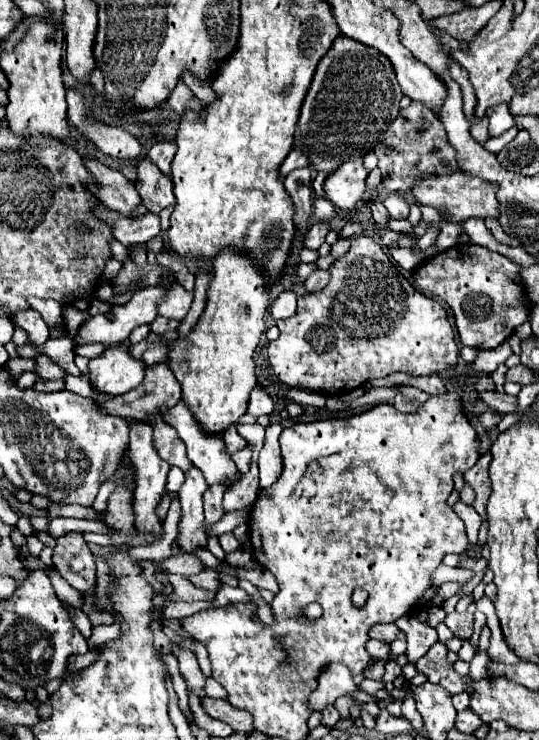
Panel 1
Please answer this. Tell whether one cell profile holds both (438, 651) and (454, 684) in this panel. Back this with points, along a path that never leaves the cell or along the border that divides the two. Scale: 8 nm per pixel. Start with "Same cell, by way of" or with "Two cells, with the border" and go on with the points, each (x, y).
Same cell, by way of (451, 676)

